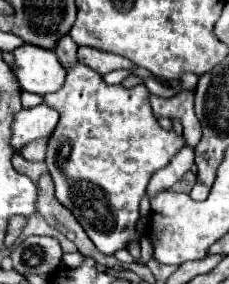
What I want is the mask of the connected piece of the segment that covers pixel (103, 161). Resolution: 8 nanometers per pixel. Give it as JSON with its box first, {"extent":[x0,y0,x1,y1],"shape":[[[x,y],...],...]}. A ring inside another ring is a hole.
{"extent":[44,62,184,254],"shape":[[[80,62],[66,72],[64,86],[56,94],[46,94],[44,100],[60,112],[60,124],[48,140],[46,150],[46,164],[54,180],[58,202],[74,214],[102,254],[114,254],[116,250],[128,248],[130,242],[140,242],[140,234],[136,230],[140,198],[146,192],[152,174],[164,168],[174,154],[184,148],[184,136],[164,130],[158,124],[150,110],[148,90],[144,86],[136,86],[132,90],[126,90],[124,86],[108,86],[100,74]]]}

